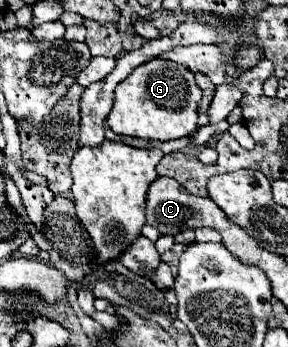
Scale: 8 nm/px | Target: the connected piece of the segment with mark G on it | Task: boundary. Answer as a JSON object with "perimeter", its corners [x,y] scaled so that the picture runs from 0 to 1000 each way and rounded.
{"perimeter":[[[528,170],[507,187],[479,187],[396,262],[396,308],[375,331],[375,360],[396,383],[590,406],[660,395],[688,366],[688,308],[701,262],[681,245],[674,210],[646,187],[618,187],[576,170]]]}

